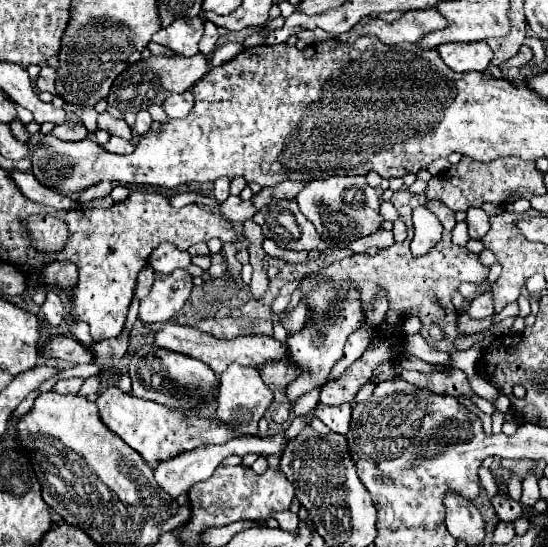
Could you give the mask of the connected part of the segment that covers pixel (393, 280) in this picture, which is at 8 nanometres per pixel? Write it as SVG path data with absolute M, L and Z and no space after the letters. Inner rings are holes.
M401 189L397 191L393 197L391 197L391 203L395 205L397 213L399 213L399 219L407 225L409 229L409 235L403 243L393 243L391 247L379 251L375 257L363 253L363 255L351 255L343 261L337 261L325 269L319 271L319 279L323 279L323 283L333 283L337 291L343 291L343 287L347 287L347 283L355 283L359 287L359 293L361 293L361 303L363 303L363 311L367 313L371 309L371 303L375 301L377 293L379 291L387 291L387 297L389 297L389 311L385 313L383 317L383 323L379 323L375 327L377 331L377 337L379 337L379 343L371 349L367 349L351 367L345 369L345 373L335 379L335 381L329 381L327 385L321 387L321 403L323 405L341 405L345 401L353 401L357 391L361 389L361 385L365 385L371 375L375 373L375 369L383 363L393 363L397 359L397 349L399 345L405 341L405 331L403 331L403 325L409 317L419 317L421 321L421 329L419 333L429 339L429 333L427 333L427 327L431 323L437 323L443 331L445 331L445 341L435 345L437 349L441 351L457 351L455 347L455 339L457 337L465 337L463 333L457 333L457 311L451 303L453 295L459 291L459 285L465 283L465 281L477 281L477 283L483 283L489 275L489 267L485 267L481 261L479 261L479 255L471 253L469 249L465 247L455 247L451 243L451 232L455 227L455 213L449 211L443 203L429 203L425 199L425 195L413 195L409 193L407 189ZM419 205L425 205L429 207L437 219L441 221L443 225L443 237L441 241L425 255L425 257L413 257L411 251L409 251L409 243L411 243L411 237L413 237L413 227L411 227L411 211Z

